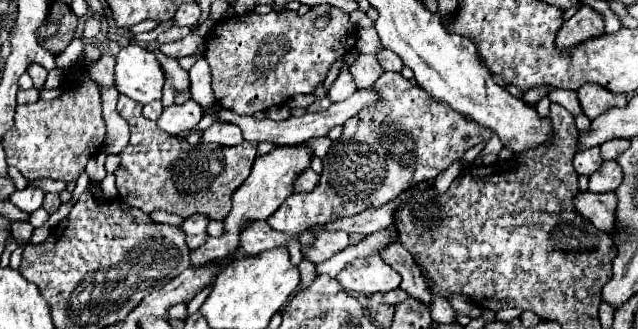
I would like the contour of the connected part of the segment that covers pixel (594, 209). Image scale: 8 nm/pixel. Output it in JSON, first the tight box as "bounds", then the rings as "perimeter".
{"bounds":[574,193,616,235],"perimeter":[[[578,193],[574,197],[576,211],[592,221],[600,231],[616,235],[616,193]]]}

